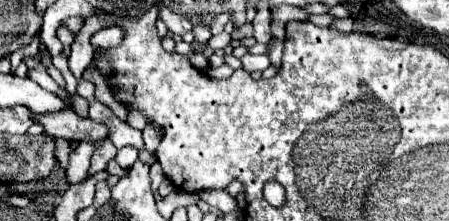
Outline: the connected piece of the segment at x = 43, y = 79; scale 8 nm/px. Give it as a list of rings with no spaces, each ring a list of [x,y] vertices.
[[[42,63],[29,71],[27,76],[39,84],[42,88],[55,94],[59,94],[59,96],[61,96],[61,98],[67,102],[67,106],[72,108],[73,103],[71,102],[71,95],[66,90],[62,90],[56,86],[56,82],[47,73],[46,67]]]

